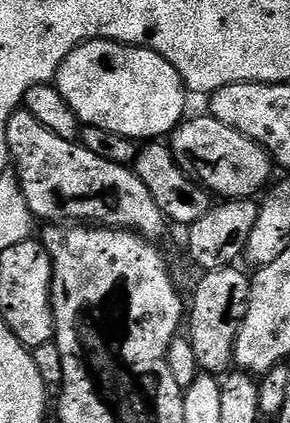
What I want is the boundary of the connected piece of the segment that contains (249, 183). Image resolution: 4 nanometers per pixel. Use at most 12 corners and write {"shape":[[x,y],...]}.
{"shape":[[210,115],[170,134],[180,170],[220,199],[255,198],[272,156]]}

